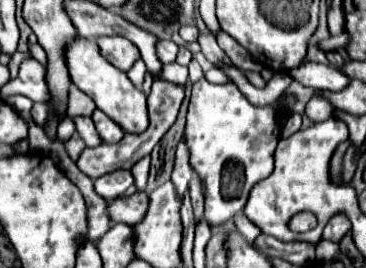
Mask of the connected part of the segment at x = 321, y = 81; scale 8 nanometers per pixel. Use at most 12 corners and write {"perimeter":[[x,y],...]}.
{"perimeter":[[307,61],[289,69],[293,81],[341,91],[349,79],[331,65]]}

